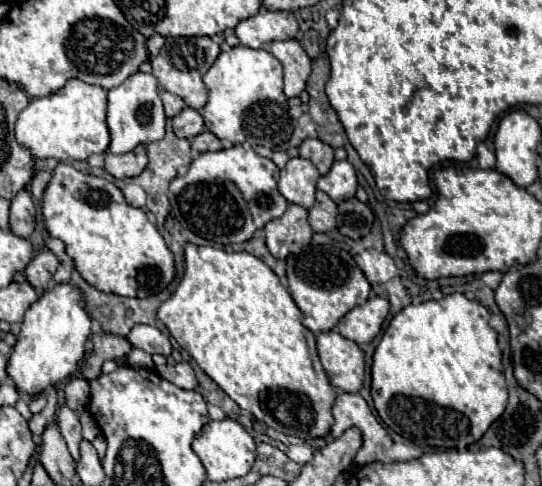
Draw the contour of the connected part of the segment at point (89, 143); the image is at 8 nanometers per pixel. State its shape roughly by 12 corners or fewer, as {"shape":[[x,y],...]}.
{"shape":[[70,79],[18,115],[38,159],[86,161],[110,143],[106,91]]}

